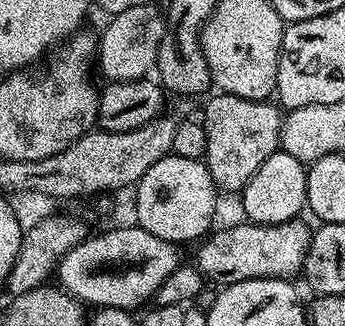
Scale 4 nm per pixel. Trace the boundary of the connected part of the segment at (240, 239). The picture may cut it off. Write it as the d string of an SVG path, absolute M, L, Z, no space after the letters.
M296 217L283 224L260 226L257 222L245 220L242 226L229 226L226 230L214 229L196 247L195 265L210 283L228 284L256 278L292 279L292 274L302 273L307 248L313 239L311 226L301 221L300 217Z

